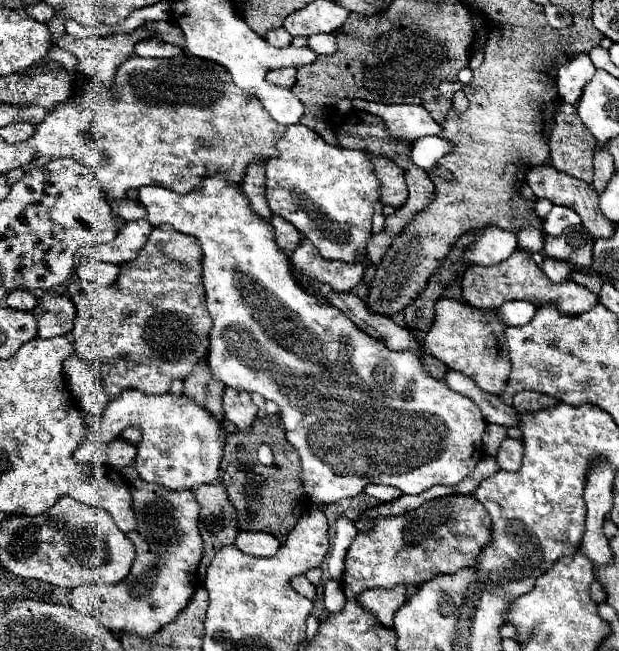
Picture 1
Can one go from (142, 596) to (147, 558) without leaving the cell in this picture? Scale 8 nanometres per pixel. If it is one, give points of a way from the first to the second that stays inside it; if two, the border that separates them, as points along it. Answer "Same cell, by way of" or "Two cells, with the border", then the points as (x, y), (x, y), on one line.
Same cell, by way of (143, 577)

